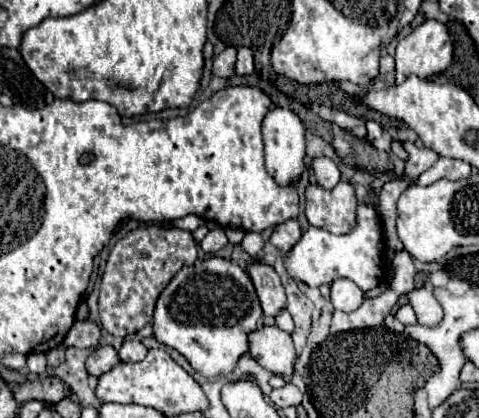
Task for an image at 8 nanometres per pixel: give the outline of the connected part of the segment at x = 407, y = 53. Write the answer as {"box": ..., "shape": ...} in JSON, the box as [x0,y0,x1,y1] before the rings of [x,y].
{"box":[395,20,453,84],"shape":[[[425,20],[421,22],[405,40],[399,42],[395,52],[395,64],[397,64],[397,84],[403,84],[407,76],[415,74],[419,78],[429,78],[433,74],[443,72],[453,62],[453,38],[449,34],[447,24],[439,20]]]}

